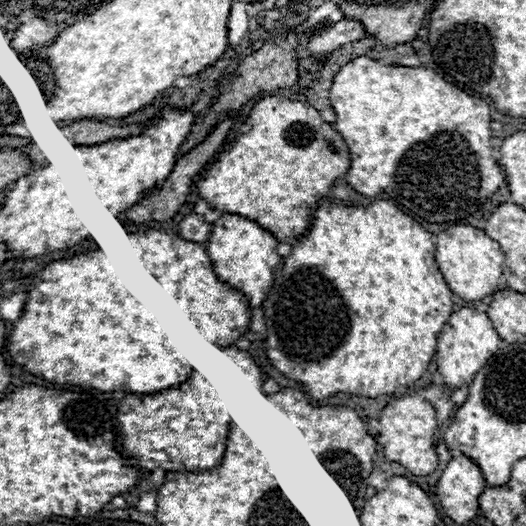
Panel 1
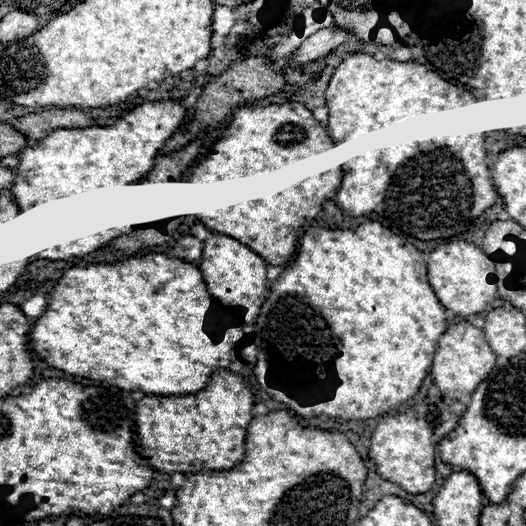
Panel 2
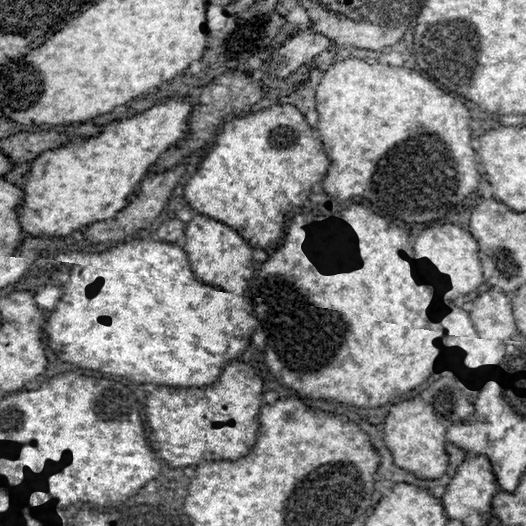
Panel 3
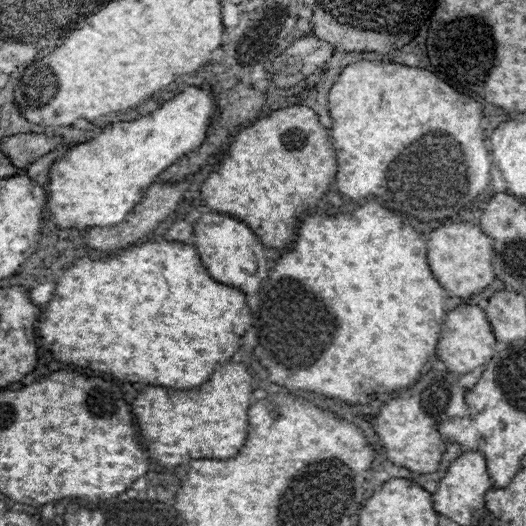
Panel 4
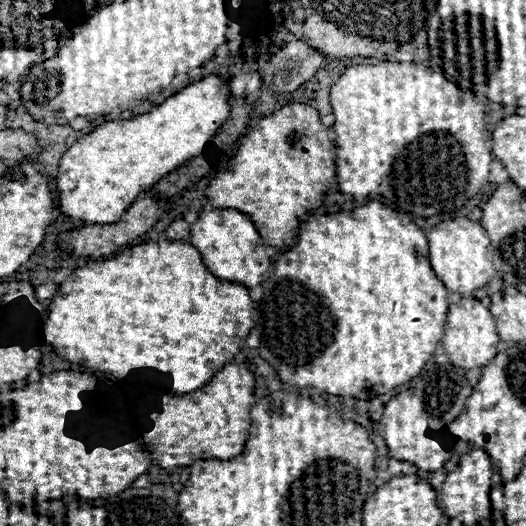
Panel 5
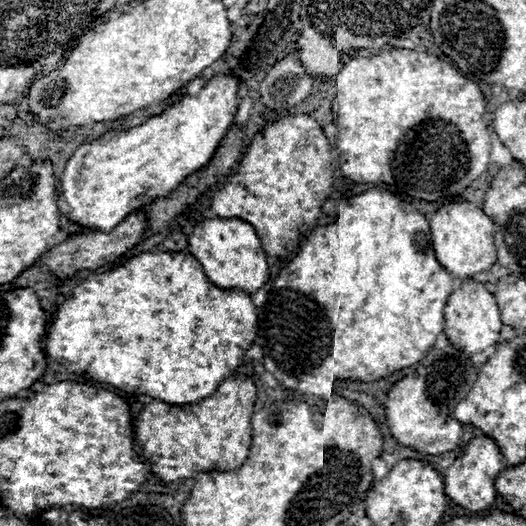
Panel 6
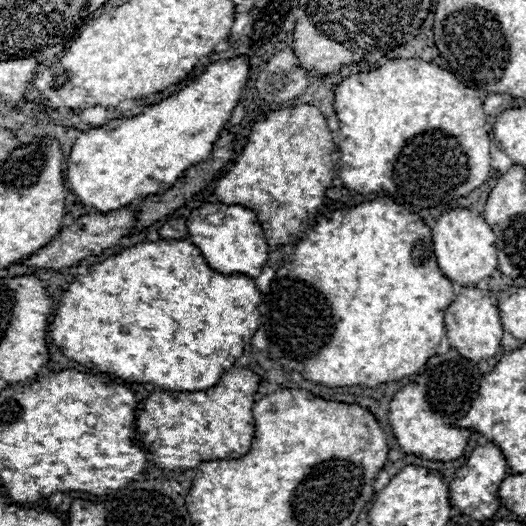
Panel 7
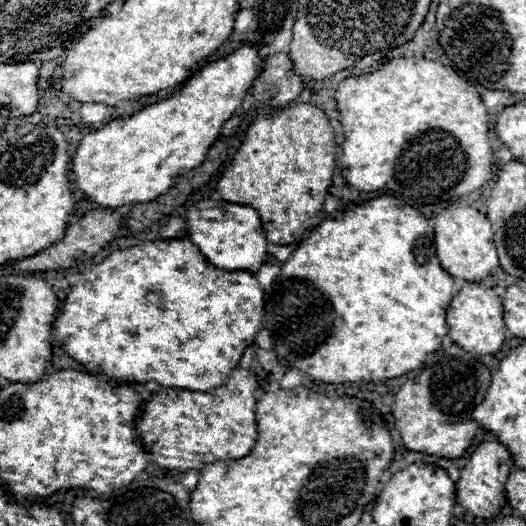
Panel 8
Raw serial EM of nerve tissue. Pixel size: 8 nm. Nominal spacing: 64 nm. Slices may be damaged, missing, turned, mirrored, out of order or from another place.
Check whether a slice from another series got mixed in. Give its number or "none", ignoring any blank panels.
none

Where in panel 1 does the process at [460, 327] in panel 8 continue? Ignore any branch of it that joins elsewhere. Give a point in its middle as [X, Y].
[469, 342]

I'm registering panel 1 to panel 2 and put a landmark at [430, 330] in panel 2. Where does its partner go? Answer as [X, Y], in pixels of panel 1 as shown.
[439, 309]

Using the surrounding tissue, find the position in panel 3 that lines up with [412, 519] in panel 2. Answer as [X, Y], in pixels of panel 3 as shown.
[421, 509]

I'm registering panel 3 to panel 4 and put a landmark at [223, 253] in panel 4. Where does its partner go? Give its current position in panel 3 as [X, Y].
[211, 251]

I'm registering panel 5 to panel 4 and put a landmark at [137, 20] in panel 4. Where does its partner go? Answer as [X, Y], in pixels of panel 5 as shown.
[137, 20]

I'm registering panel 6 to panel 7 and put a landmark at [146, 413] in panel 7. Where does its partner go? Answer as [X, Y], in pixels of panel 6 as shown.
[146, 424]

